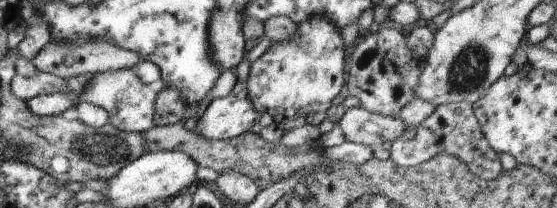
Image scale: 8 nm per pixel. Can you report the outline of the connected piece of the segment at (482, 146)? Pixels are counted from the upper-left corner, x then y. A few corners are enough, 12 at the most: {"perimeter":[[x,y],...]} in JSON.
{"perimeter":[[436,105],[390,160],[417,166],[445,153],[480,179],[501,171],[472,105]]}

